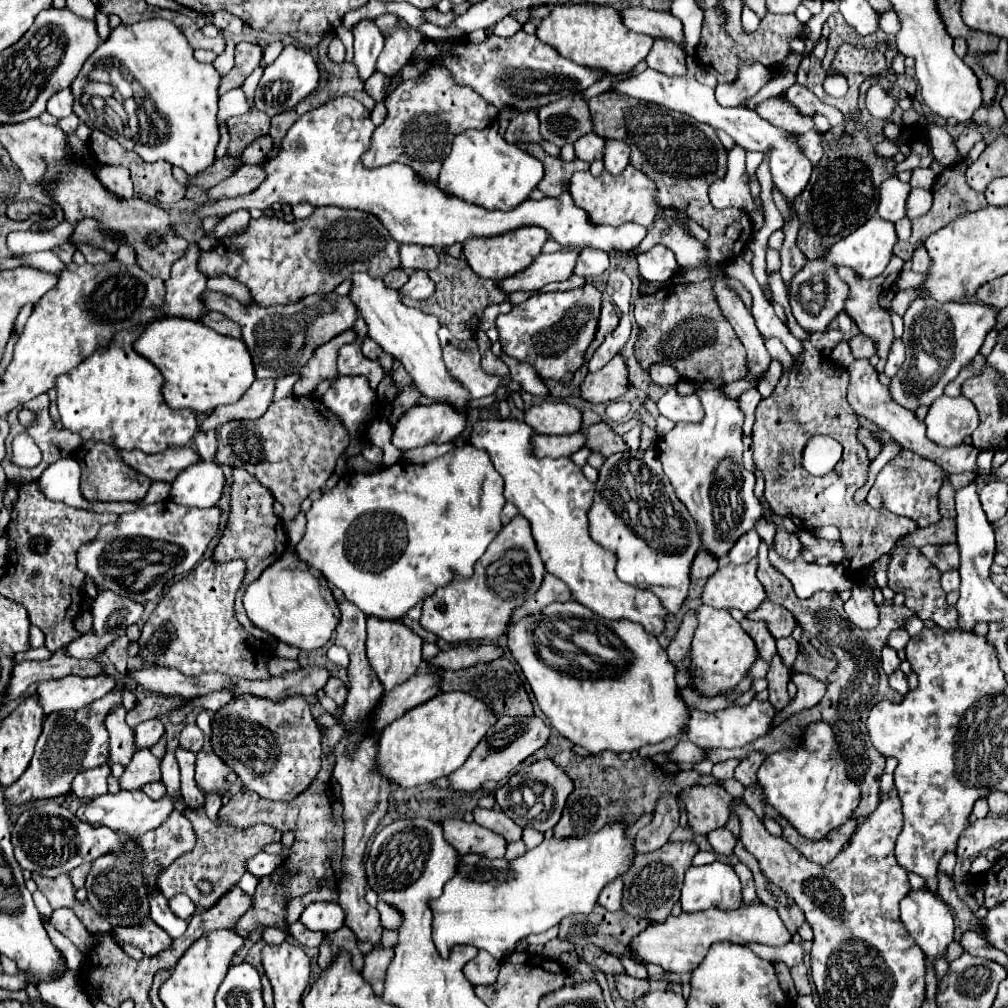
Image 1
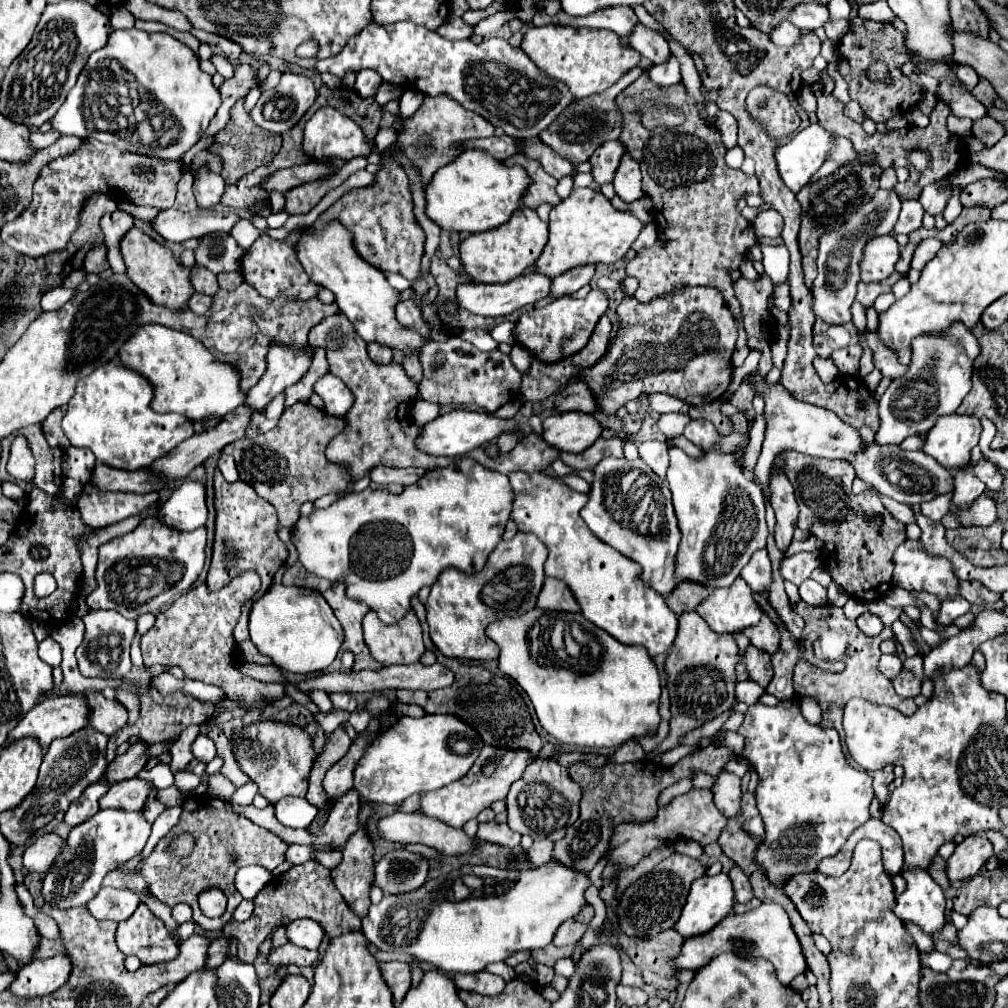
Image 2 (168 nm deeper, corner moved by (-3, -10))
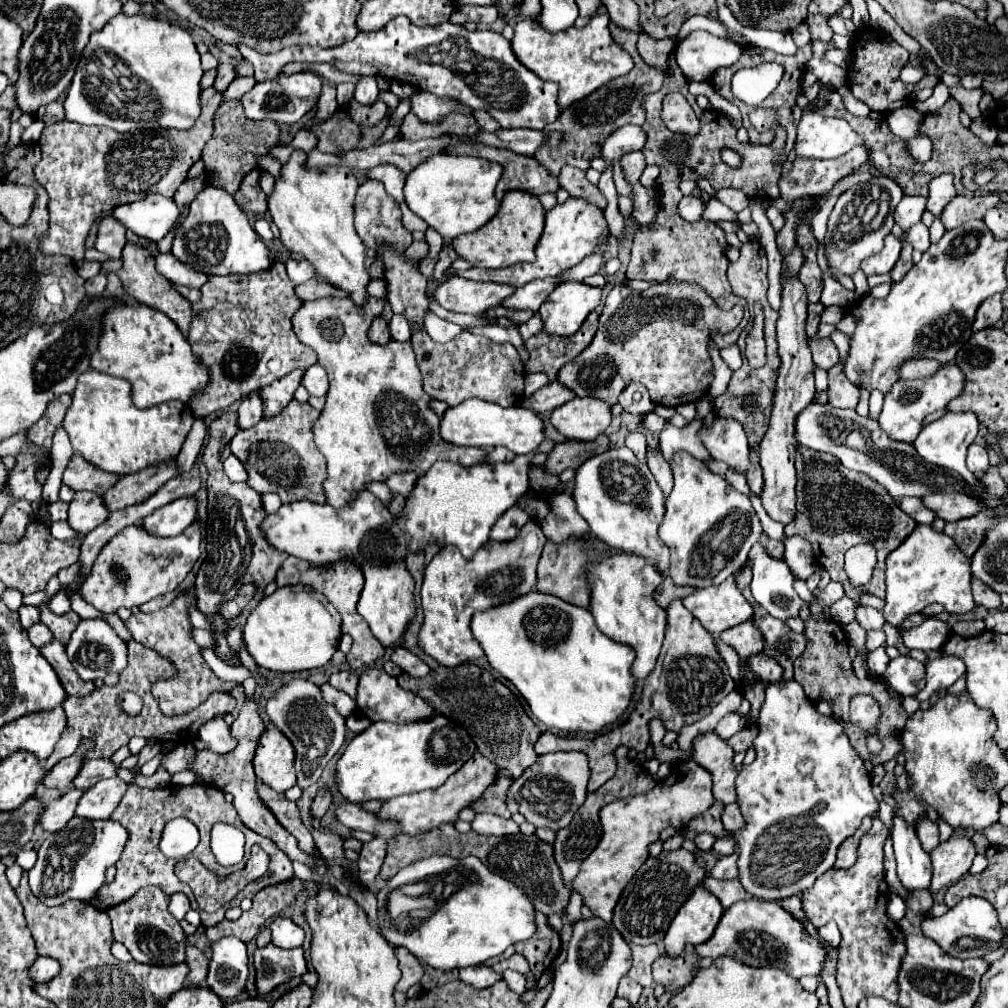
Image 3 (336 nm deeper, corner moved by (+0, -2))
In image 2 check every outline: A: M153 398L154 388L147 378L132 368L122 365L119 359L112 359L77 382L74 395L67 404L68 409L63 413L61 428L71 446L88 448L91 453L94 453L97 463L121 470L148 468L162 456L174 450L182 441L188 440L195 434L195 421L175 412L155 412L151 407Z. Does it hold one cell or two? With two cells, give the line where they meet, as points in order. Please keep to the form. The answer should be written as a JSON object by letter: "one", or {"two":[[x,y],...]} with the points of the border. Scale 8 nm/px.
{"A":"one"}

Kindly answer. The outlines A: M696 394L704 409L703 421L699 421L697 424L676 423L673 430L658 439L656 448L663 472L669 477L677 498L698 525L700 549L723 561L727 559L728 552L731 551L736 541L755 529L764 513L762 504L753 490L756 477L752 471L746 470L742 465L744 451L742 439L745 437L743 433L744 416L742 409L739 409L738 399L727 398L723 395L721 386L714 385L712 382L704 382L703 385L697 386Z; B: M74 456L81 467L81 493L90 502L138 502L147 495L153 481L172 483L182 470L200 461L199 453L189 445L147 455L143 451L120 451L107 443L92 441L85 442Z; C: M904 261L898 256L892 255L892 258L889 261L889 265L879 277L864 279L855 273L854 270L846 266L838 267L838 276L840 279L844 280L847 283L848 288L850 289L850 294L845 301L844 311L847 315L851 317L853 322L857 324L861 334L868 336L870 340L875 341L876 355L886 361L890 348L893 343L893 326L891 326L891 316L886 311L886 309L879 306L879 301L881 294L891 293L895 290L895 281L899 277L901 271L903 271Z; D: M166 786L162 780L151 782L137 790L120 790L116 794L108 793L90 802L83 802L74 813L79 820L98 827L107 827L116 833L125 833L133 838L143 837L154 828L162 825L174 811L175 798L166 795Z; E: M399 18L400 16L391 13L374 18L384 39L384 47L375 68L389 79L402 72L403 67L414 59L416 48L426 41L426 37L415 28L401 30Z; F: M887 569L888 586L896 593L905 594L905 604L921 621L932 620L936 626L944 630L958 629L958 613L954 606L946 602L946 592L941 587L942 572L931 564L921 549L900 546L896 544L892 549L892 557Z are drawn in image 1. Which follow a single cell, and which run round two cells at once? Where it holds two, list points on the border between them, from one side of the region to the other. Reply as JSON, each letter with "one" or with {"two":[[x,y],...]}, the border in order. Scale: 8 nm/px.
{"A":"one","B":{"two":[[120,451],[118,453],[120,458],[151,482]]},"C":"one","D":{"two":[[140,789],[155,800],[165,795]]},"E":"one","F":"one"}

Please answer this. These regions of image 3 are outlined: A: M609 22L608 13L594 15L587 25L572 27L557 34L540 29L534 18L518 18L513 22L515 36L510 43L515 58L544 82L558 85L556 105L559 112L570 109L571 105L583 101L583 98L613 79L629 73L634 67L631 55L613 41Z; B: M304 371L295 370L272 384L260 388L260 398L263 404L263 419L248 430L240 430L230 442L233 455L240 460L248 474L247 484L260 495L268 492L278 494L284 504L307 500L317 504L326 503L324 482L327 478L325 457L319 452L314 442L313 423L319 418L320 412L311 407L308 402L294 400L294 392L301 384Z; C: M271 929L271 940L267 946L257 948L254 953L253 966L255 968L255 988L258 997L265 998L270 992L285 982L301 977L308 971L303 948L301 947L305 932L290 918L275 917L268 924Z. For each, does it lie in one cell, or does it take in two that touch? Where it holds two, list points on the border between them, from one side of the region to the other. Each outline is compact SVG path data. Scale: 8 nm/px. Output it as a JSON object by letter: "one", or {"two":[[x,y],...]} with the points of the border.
{"A":"one","B":{"two":[[293,399],[275,415],[263,419]]},"C":{"two":[[270,943],[279,948],[300,947]]}}

